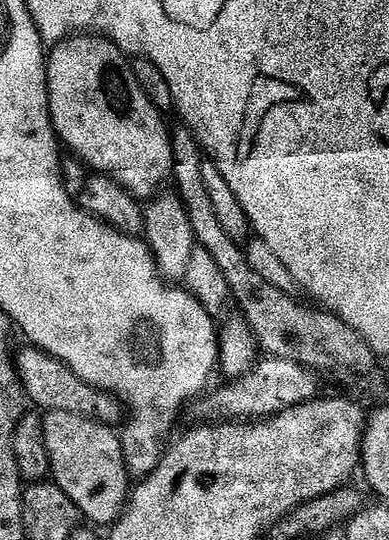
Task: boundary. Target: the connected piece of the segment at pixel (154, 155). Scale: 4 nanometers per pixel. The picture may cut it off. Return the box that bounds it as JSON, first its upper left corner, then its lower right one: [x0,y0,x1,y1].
[46,34,174,202]

